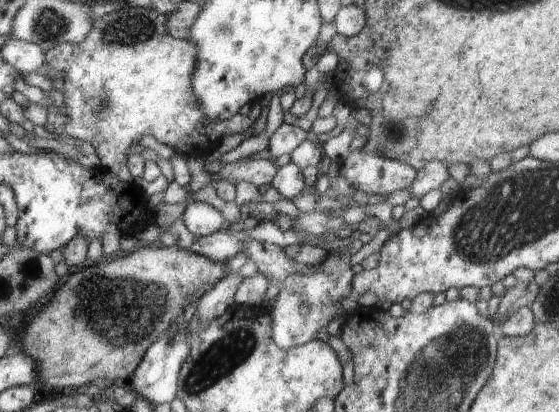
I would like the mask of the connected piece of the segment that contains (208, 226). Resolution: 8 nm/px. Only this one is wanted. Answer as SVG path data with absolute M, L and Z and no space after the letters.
M193 201L187 205L183 214L180 216L180 222L195 237L207 236L215 231L222 230L224 220L224 215L216 208L206 202L198 201Z

